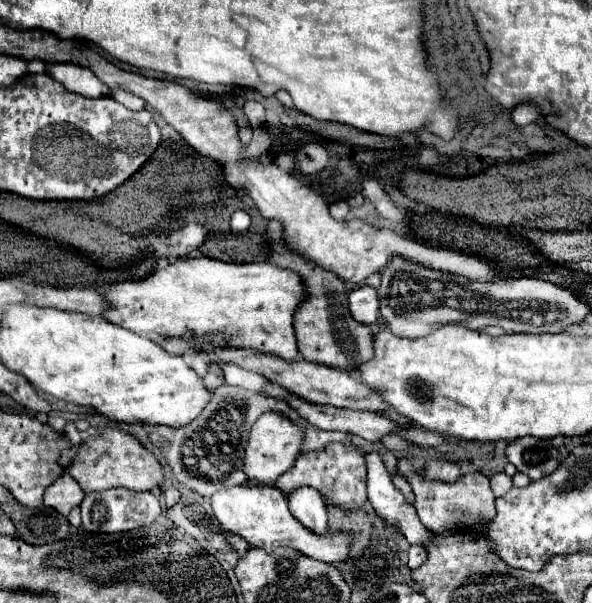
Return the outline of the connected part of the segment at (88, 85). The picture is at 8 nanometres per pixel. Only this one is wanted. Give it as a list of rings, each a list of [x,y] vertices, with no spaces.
[[[50,64],[48,74],[64,88],[68,88],[68,92],[86,98],[102,98],[110,94],[110,88],[102,80],[98,80],[92,70],[78,64]]]

